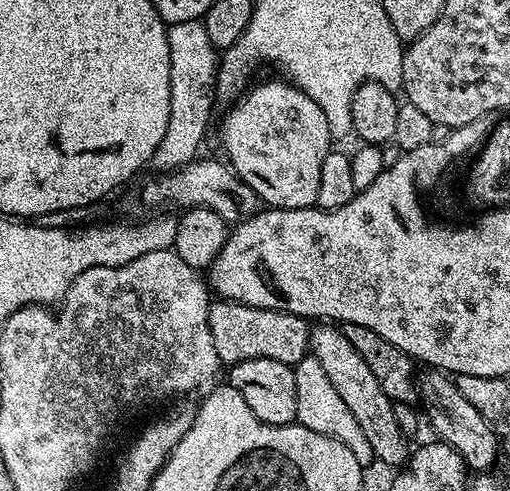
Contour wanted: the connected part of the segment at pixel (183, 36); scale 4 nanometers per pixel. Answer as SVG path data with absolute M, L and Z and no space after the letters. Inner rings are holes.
M202 19L170 25L167 37L169 38L169 126L165 126L165 138L161 138L161 146L157 146L151 159L151 164L159 167L158 171L163 174L191 163L200 155L204 139L208 135L207 127L211 124L211 107L217 104L215 75L219 73L220 62L213 42L209 42L209 34L205 34Z

